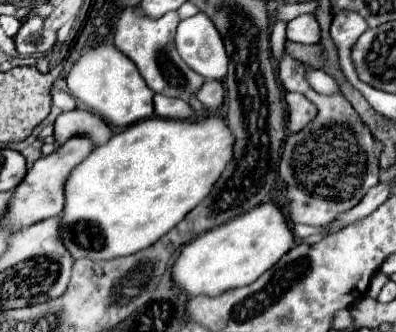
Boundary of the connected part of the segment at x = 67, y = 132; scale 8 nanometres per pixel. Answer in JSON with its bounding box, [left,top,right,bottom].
[54,108,112,148]

